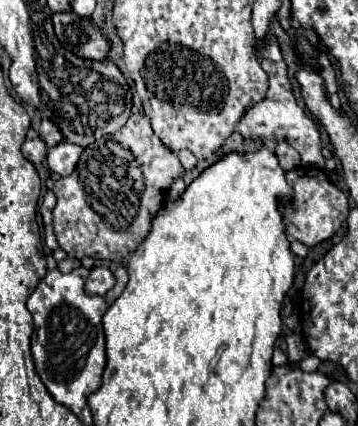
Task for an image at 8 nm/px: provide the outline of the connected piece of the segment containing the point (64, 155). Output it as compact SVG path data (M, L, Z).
M62 142L62 144L56 144L54 148L48 150L48 166L52 172L60 174L60 176L70 176L80 160L80 154L82 154L82 148L76 146L76 144L70 144L70 142Z

